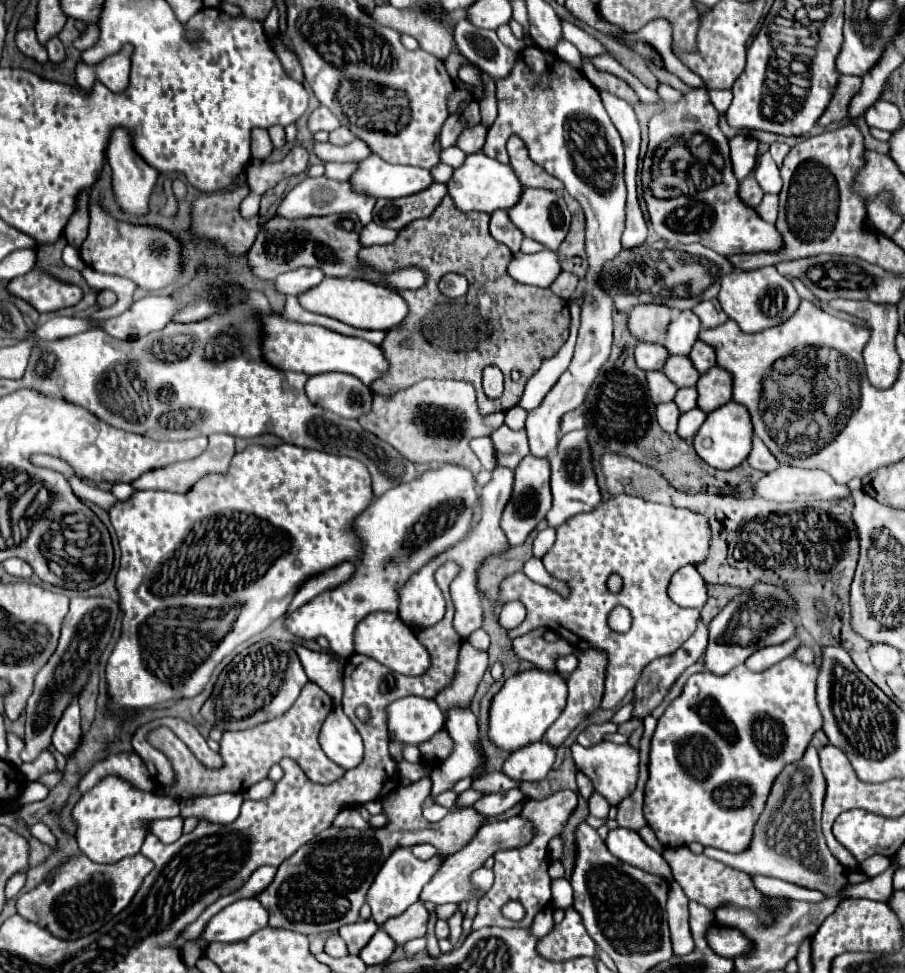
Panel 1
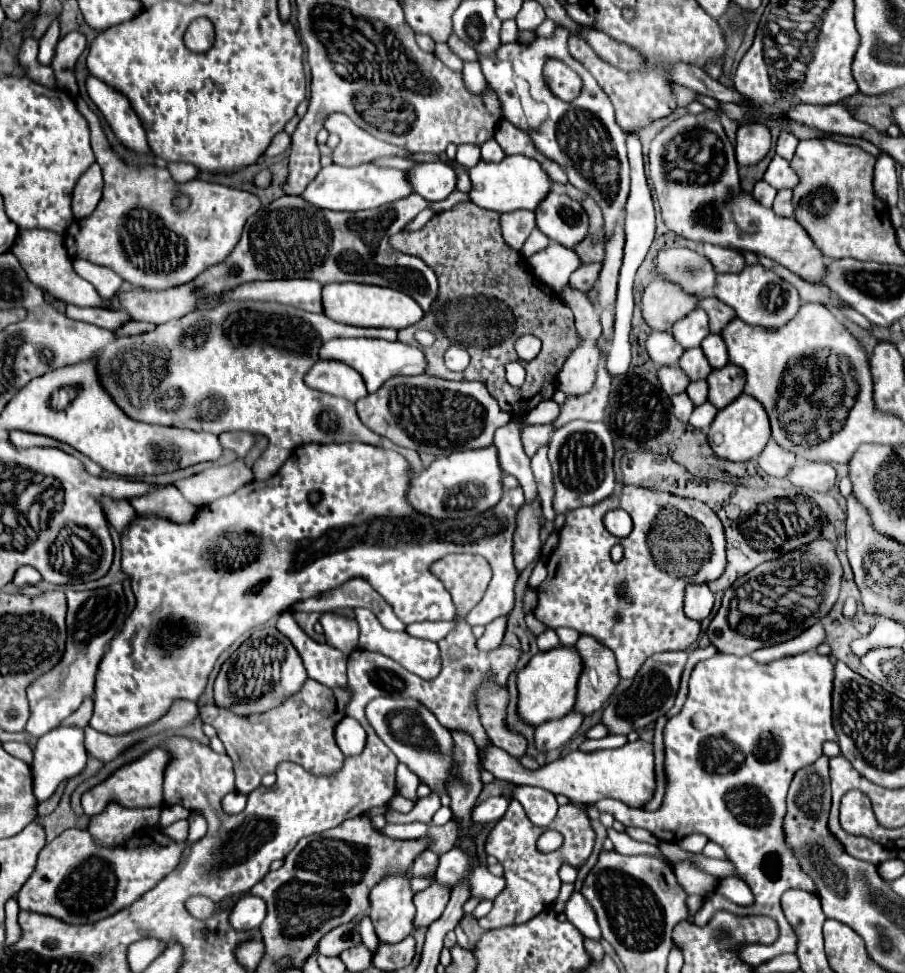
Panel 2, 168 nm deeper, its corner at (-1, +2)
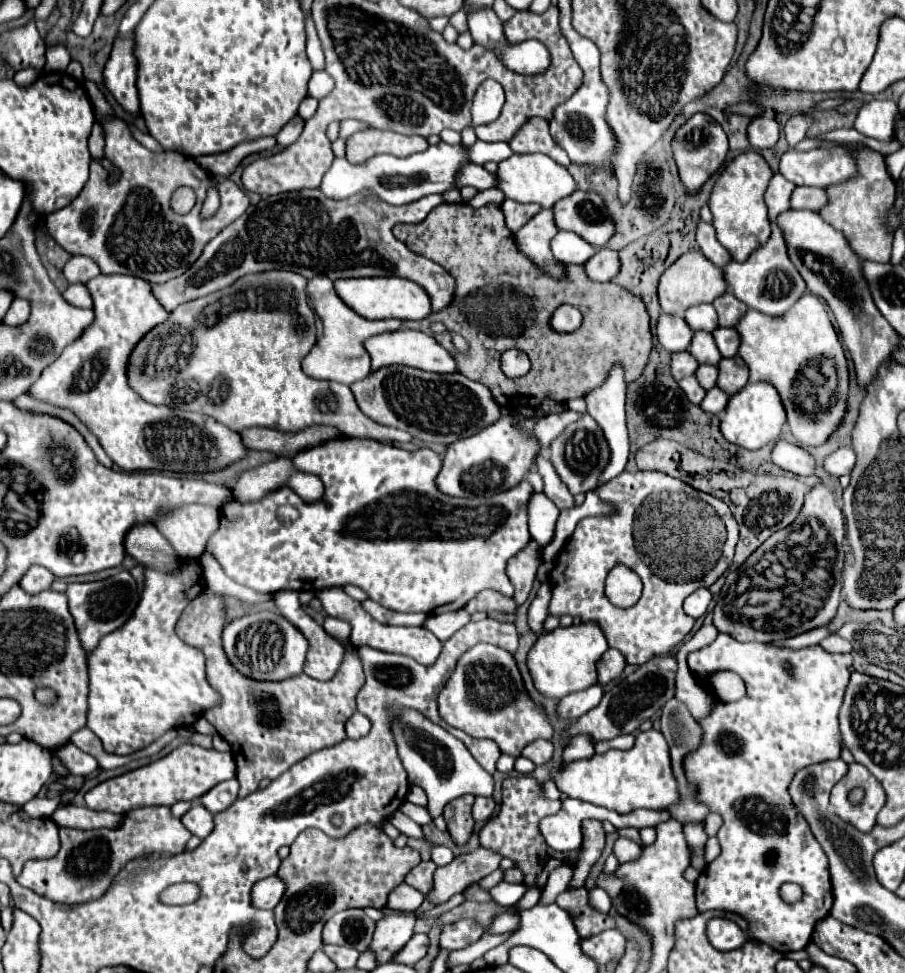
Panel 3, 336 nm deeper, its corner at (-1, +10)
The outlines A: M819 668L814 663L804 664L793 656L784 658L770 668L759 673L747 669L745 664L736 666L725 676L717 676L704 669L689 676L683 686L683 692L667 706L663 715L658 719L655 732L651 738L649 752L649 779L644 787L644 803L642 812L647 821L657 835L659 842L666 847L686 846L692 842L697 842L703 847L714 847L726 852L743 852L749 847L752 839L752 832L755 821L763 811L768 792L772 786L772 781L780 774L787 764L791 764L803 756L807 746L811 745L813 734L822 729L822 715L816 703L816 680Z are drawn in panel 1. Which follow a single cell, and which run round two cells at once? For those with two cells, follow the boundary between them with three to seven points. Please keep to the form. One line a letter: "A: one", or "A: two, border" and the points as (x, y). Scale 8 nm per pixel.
A: one

